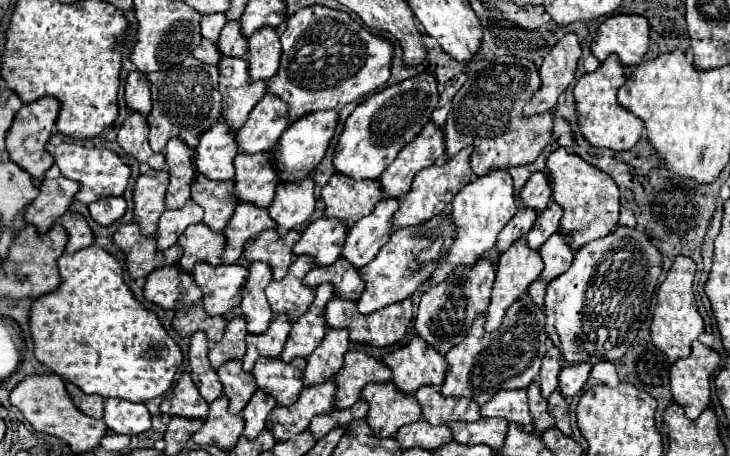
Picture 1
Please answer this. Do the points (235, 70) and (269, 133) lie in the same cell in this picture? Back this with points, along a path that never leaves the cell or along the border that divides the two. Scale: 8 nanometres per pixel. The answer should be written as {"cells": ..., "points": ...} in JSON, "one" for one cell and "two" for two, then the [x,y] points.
{"cells":"two","points":[[234,134],[235,131],[238,131],[245,124],[255,105],[260,103],[267,93]]}

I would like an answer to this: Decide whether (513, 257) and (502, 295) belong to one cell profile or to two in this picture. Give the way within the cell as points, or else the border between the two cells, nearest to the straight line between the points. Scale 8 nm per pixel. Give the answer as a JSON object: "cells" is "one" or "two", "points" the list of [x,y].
{"cells":"one","points":[[503,275]]}

